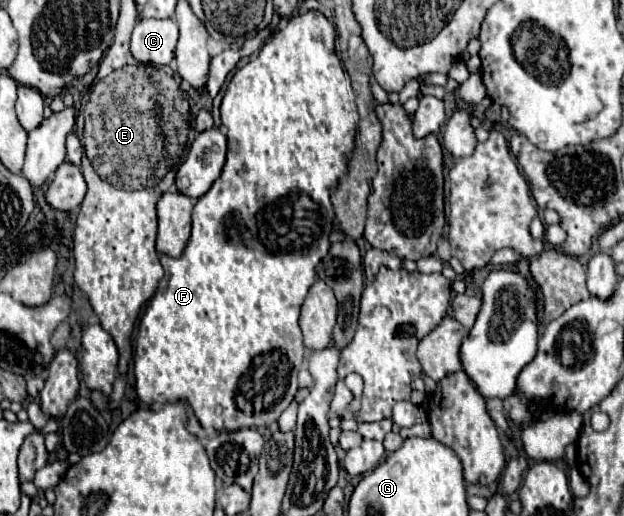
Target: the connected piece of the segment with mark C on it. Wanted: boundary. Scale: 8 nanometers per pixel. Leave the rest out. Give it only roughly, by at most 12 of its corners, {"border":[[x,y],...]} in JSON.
{"border":[[142,19],[130,41],[136,61],[168,65],[178,41],[170,19]]}

